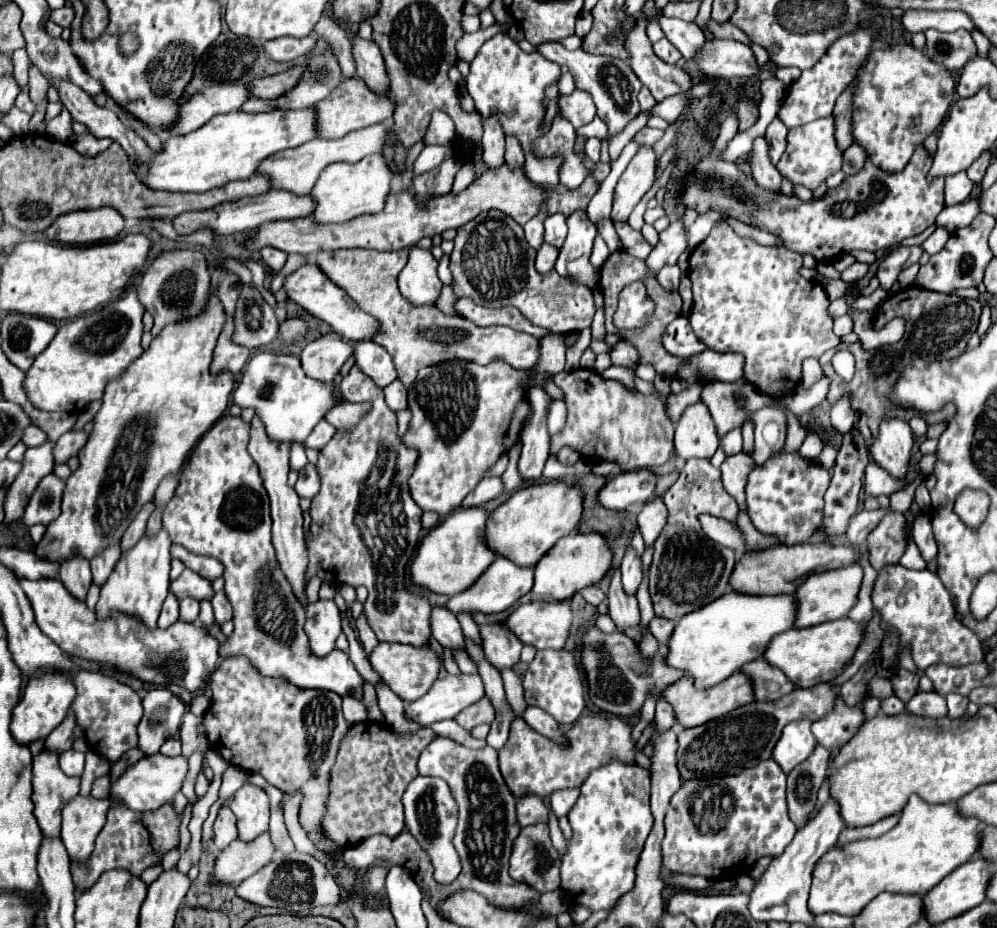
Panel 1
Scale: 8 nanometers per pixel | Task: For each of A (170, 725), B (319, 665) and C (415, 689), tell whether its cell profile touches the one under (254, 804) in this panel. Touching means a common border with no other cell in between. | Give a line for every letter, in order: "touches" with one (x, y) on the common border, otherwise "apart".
A: apart
B: apart
C: apart

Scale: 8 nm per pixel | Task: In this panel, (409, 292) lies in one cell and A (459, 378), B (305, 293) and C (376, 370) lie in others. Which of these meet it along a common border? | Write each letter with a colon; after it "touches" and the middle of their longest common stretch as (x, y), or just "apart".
A: apart
B: apart
C: apart

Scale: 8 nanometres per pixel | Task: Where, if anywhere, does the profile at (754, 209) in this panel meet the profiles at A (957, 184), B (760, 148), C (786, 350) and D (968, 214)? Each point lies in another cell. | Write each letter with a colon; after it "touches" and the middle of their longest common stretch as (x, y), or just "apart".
A: touches (943, 191)
B: touches (763, 187)
C: touches (792, 250)
D: touches (938, 214)

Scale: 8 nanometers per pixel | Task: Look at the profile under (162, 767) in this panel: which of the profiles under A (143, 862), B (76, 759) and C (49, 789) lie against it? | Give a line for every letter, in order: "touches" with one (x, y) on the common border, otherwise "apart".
A: touches (140, 810)
B: apart
C: apart

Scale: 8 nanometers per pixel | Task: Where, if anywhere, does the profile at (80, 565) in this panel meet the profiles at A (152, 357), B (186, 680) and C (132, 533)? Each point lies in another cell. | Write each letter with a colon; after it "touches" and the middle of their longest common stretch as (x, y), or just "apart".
A: touches (73, 557)
B: touches (69, 590)
C: apart

